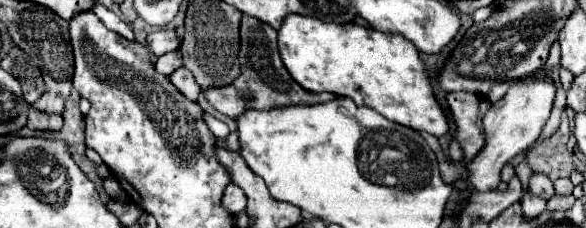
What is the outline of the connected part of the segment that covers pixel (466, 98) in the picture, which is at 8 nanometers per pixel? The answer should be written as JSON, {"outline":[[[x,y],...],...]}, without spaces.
{"outline":[[[449,93],[447,103],[451,107],[453,119],[457,123],[455,139],[465,151],[465,159],[473,159],[479,149],[485,145],[485,131],[483,131],[483,115],[491,107],[491,101],[477,93]]]}

